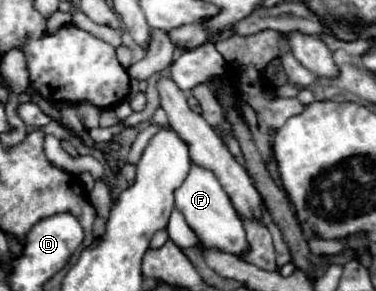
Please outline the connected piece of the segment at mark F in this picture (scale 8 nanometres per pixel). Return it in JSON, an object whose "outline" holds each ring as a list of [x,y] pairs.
{"outline":[[[192,164],[192,170],[184,184],[176,190],[176,208],[182,212],[188,226],[196,232],[202,246],[214,248],[220,252],[228,252],[234,256],[244,256],[250,252],[250,244],[246,240],[246,230],[242,224],[242,218],[236,214],[234,206],[230,204],[230,198],[222,190],[220,182],[210,170],[204,170],[196,164]]]}

